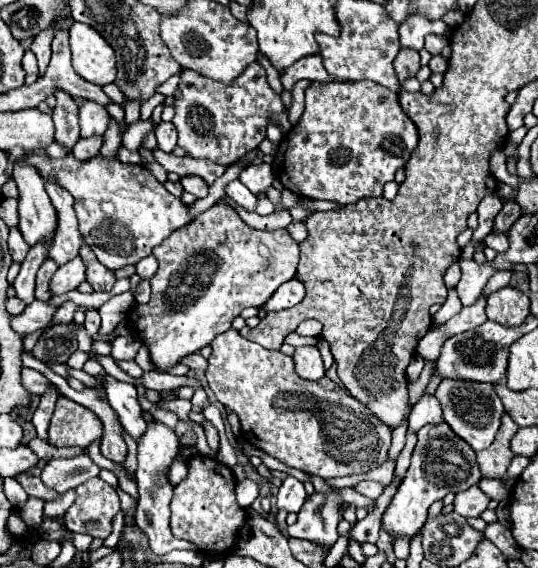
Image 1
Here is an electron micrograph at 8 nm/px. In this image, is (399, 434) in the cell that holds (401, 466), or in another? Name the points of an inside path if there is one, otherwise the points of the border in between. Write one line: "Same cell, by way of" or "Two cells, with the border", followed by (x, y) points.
Two cells, with the border (395, 463), (398, 461), (398, 456), (400, 456), (400, 452), (402, 452), (404, 446), (406, 445), (406, 436), (408, 434)

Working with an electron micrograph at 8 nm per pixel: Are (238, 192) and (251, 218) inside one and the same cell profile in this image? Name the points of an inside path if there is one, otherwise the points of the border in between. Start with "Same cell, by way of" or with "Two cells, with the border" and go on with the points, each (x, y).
Two cells, with the border (227, 195), (238, 206), (242, 206), (248, 212), (256, 212)

